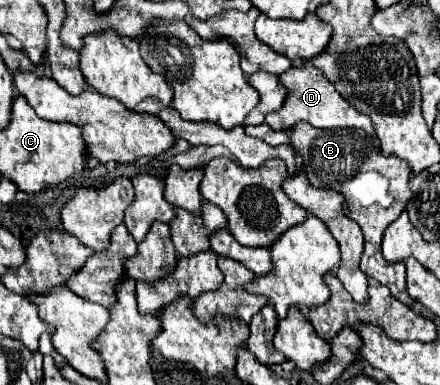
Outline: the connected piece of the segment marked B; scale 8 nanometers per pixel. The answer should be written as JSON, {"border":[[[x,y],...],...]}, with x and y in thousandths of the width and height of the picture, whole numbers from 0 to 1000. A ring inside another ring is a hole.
{"border":[[[675,319],[661,335],[661,382],[684,403],[689,444],[707,481],[780,501],[780,548],[820,590],[830,616],[820,704],[884,745],[889,766],[911,787],[939,792],[939,777],[920,756],[920,688],[889,688],[866,662],[875,595],[911,558],[934,517],[934,491],[925,481],[934,455],[930,423],[893,403],[866,403],[820,335],[716,335],[702,319]]]}

